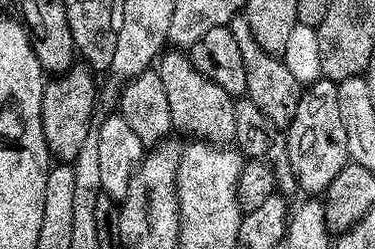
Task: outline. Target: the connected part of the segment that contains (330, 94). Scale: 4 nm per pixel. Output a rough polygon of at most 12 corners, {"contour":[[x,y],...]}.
{"contour":[[313,81],[288,126],[306,195],[348,164],[337,81]]}

